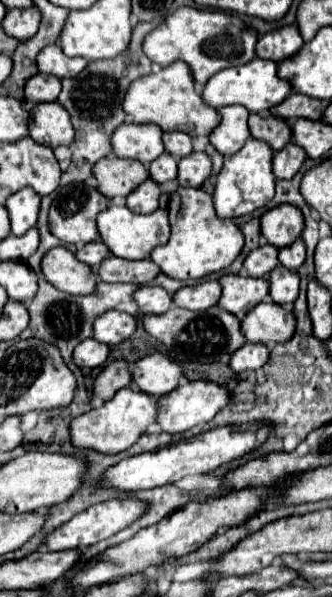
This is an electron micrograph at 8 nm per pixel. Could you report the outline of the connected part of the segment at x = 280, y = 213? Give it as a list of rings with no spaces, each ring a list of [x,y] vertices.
[[[279,205],[261,217],[261,235],[277,249],[291,245],[301,237],[303,215],[293,205]]]

